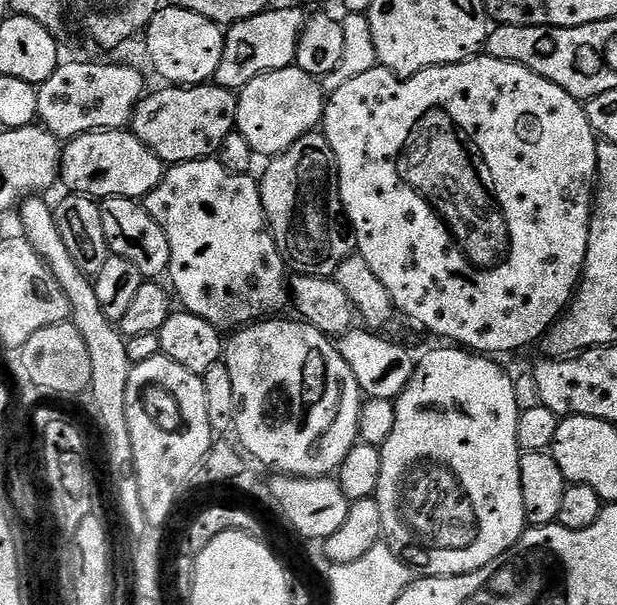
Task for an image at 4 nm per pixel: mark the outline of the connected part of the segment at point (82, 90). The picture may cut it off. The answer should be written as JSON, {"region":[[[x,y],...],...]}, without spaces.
{"region":[[[65,60],[36,90],[39,124],[61,142],[83,133],[124,129],[136,104],[145,96],[144,77],[128,65],[99,65],[96,61]]]}

